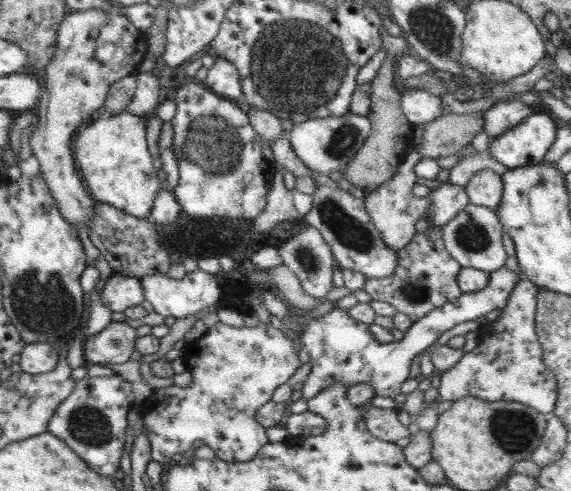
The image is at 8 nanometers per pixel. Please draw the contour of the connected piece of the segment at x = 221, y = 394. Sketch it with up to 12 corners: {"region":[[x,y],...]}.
{"region":[[219,320],[190,387],[152,390],[151,461],[254,460],[256,411],[301,366],[296,334]]}

